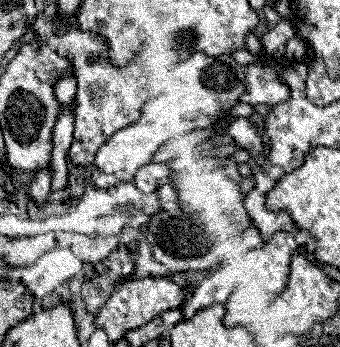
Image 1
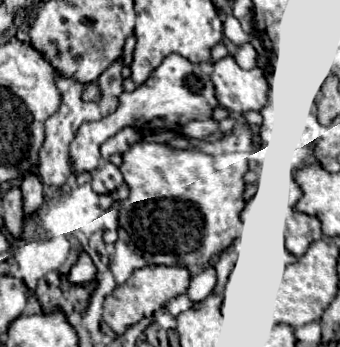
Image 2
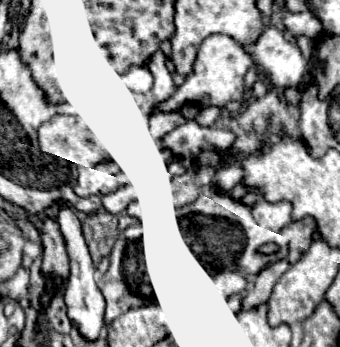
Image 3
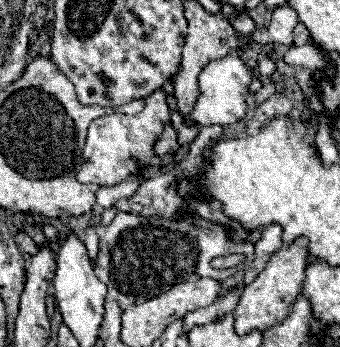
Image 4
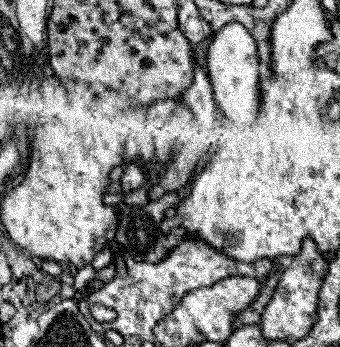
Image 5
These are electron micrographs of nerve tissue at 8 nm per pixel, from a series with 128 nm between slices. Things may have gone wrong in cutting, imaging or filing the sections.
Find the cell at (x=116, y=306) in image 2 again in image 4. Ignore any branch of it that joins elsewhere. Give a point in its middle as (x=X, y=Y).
(x=141, y=327)

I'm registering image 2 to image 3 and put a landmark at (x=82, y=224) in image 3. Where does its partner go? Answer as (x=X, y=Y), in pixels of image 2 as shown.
(x=49, y=215)

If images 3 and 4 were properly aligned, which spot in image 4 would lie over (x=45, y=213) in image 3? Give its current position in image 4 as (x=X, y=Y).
(x=36, y=202)

